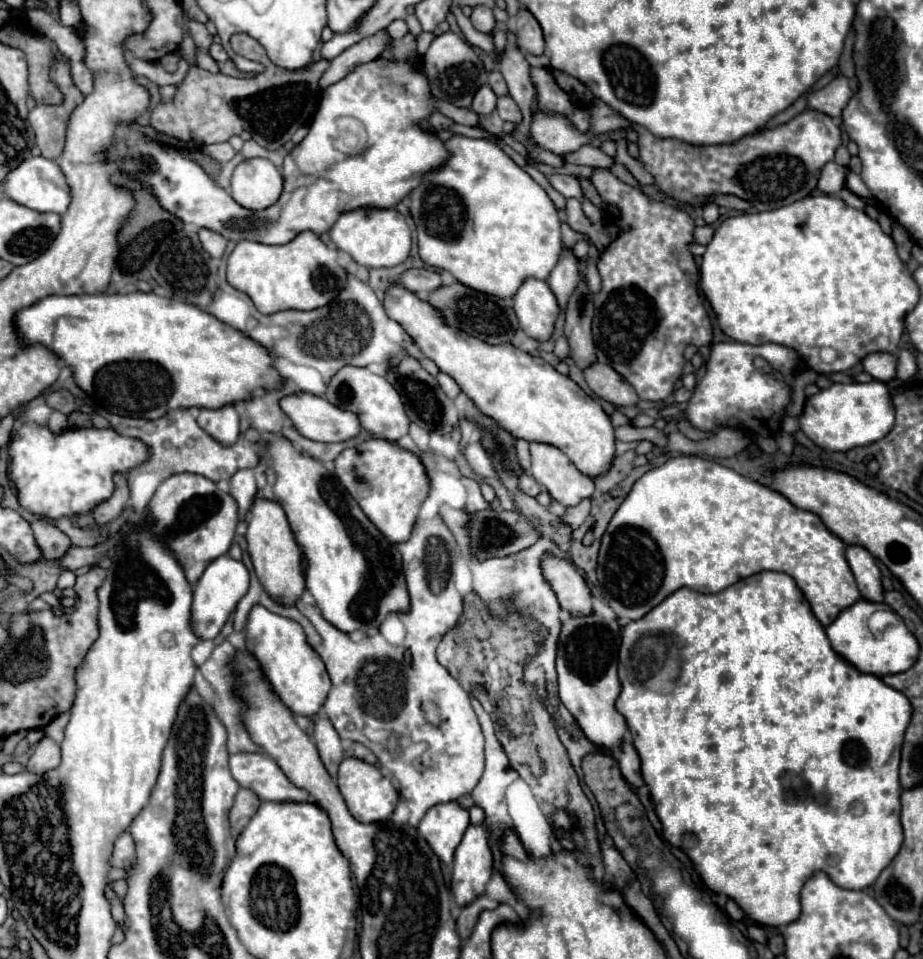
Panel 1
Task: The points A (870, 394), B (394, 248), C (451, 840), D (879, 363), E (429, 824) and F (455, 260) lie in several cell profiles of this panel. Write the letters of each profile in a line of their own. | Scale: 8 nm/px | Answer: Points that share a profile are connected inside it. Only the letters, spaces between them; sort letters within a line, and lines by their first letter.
A
B
C E
D
F

